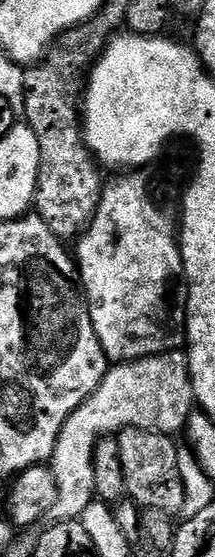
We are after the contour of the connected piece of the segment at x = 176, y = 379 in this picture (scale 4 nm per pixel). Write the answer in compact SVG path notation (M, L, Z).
M183 351L164 352L161 356L147 356L144 360L131 360L129 364L118 364L109 367L108 373L102 378L100 385L94 390L94 394L90 394L90 398L86 398L86 402L82 402L82 406L78 406L78 410L74 410L74 414L70 414L70 418L66 418L66 422L60 431L60 437L56 443L56 449L50 461L50 467L54 478L57 480L57 501L50 513L53 521L62 520L79 520L80 516L86 510L86 506L90 506L96 495L94 484L94 458L95 446L103 436L116 436L124 431L125 428L141 428L147 432L158 432L161 436L175 437L176 432L183 433L188 426L188 419L192 417L194 405L196 404L196 395L192 393L192 379L188 373L188 357Z

